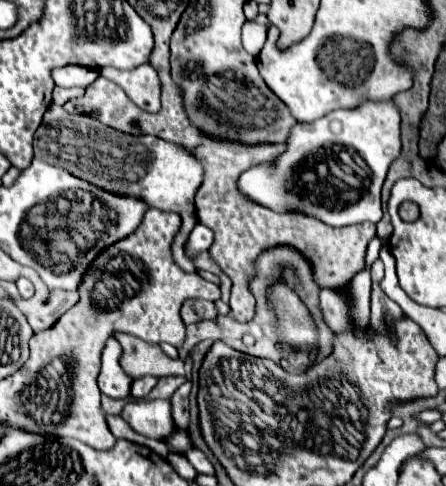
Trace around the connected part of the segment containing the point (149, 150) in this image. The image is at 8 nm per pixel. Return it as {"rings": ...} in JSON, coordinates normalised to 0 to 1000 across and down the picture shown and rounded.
{"rings":[[[117,216],[81,270],[76,323],[99,327],[117,340],[135,340],[152,356],[233,393],[251,393],[256,401],[323,409],[332,426],[372,438],[399,438],[408,447],[408,463],[395,479],[395,492],[386,496],[390,541],[413,558],[430,558],[439,549],[471,558],[471,529],[462,521],[444,525],[439,541],[430,541],[413,525],[413,496],[422,492],[430,467],[444,459],[435,397],[453,377],[453,340],[408,302],[395,302],[350,280],[330,280],[332,284],[339,286],[332,294],[291,294],[291,282],[283,274],[256,270],[193,237],[157,237],[139,220]]]}

